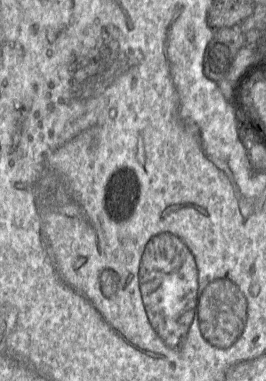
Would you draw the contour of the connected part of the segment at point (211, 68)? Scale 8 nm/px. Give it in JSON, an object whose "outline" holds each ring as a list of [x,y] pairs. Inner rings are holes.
{"outline":[[[246,20],[236,27],[213,29],[213,38],[209,42],[204,55],[204,74],[208,79],[219,82],[229,73],[237,54],[246,45],[245,35],[241,30],[241,26],[245,22]]]}

